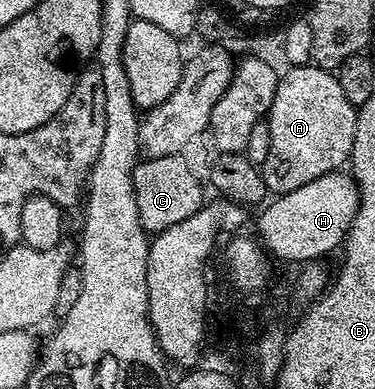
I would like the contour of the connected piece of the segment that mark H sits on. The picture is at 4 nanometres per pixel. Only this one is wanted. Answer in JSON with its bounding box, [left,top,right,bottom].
[256,172,359,264]

